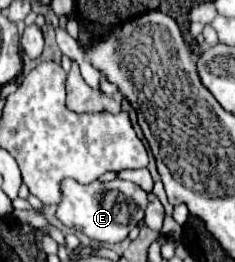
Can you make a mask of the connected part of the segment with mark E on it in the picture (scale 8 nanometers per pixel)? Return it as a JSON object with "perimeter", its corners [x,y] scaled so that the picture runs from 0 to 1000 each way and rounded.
{"perimeter":[[[323,687],[264,695],[264,771],[247,779],[238,824],[264,855],[357,885],[374,908],[426,931],[494,931],[519,924],[545,885],[604,847],[613,802],[630,786],[630,740],[570,695],[545,687],[477,687],[477,695],[383,695],[332,702]]]}

